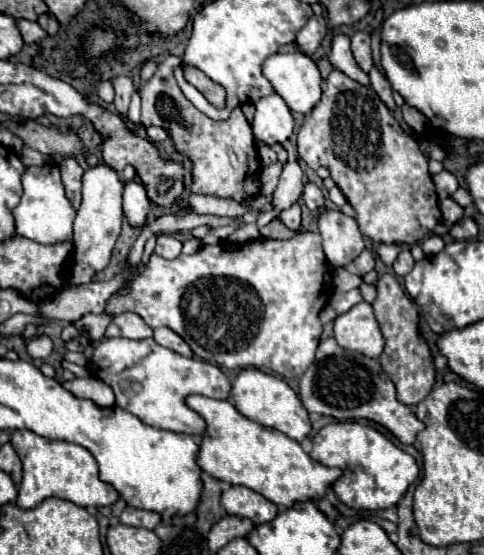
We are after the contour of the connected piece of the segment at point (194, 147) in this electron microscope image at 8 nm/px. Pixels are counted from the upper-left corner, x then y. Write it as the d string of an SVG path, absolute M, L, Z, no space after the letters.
M160 64L156 74L140 88L142 124L162 126L174 140L178 152L194 162L190 190L194 194L212 194L244 200L260 192L260 156L254 148L254 134L240 108L234 108L230 118L216 122L202 114L178 88L172 68Z

